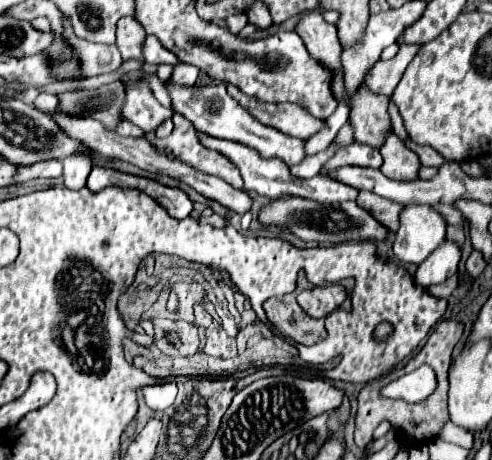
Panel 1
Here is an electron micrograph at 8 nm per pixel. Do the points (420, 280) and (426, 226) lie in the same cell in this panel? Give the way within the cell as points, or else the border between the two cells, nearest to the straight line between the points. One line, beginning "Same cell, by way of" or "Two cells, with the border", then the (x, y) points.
Two cells, with the border (419, 266), (443, 242), (448, 240)

